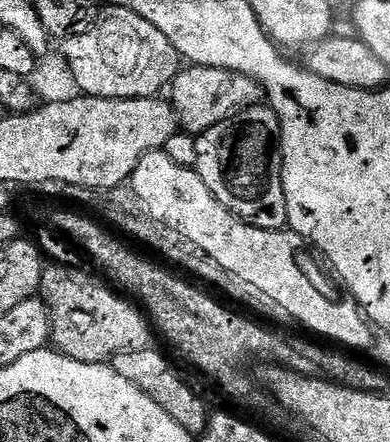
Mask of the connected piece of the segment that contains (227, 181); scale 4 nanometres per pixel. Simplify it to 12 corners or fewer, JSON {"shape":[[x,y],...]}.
{"shape":[[267,106],[196,139],[194,170],[238,220],[288,227]]}

